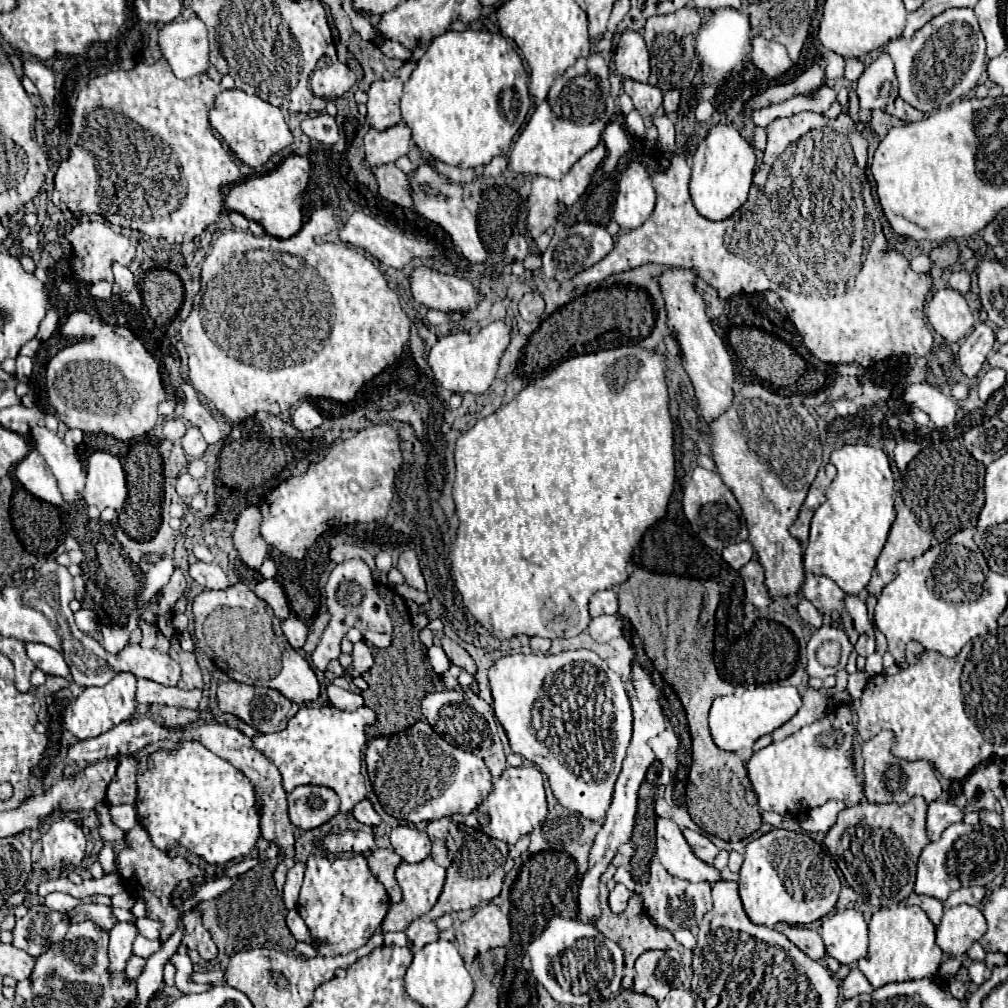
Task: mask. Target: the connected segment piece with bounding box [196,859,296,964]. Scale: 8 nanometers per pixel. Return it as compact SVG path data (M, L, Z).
M262 861L256 865L252 871L246 871L240 875L234 885L222 893L222 897L204 901L196 907L196 911L202 917L202 925L208 929L210 937L214 939L218 947L218 955L212 964L219 964L220 957L232 955L242 949L252 949L252 947L262 947L264 943L274 943L282 951L290 951L296 945L296 939L286 927L286 909L280 899L278 889L274 887L272 871L276 863L274 861Z

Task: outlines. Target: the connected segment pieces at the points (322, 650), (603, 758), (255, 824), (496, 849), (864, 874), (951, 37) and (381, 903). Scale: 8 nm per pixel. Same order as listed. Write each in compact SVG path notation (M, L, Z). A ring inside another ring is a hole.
M350 559L344 563L338 563L334 571L330 573L330 579L326 583L326 597L328 597L328 611L330 611L330 623L322 635L322 641L318 643L316 651L312 653L312 663L316 669L326 671L328 661L338 659L340 655L340 641L348 633L350 627L356 627L364 633L364 639L374 647L388 647L392 641L392 621L386 611L386 603L382 597L374 591L376 583L370 575L370 567L362 559ZM350 589L350 591L348 591ZM362 589L358 595L350 597L348 593Z
M576 649L558 655L504 655L492 663L488 679L494 699L492 707L508 735L510 749L546 773L554 797L566 809L602 823L602 815L606 815L606 807L610 807L610 795L632 737L632 707L620 677L594 651Z
M180 741L172 751L160 749L148 755L148 769L138 773L136 811L140 825L148 831L158 849L170 851L174 845L180 845L210 865L224 865L248 857L260 837L260 813L254 785L244 783L244 773L240 769L208 751L198 741Z
M438 819L438 821L432 821L428 823L426 827L426 833L430 835L432 839L432 859L442 865L446 869L446 883L444 883L444 889L438 897L438 903L430 909L428 917L430 919L438 919L446 913L452 913L452 911L462 911L462 909L472 909L472 907L478 907L480 903L486 903L486 901L492 901L500 889L502 889L502 881L504 881L504 861L508 857L508 847L504 841L498 841L498 839L492 839L488 835L484 835L482 831L476 831L472 837L468 837L466 841L466 861L462 865L462 847L460 845L454 845L452 841L448 841L448 835L450 835L450 829L448 829L448 819Z
M912 797L908 803L858 803L838 813L838 821L824 837L824 845L844 873L848 885L874 907L904 901L914 891L920 851L930 843L926 835L926 801Z
M952 7L942 11L912 37L892 39L886 45L886 51L896 65L900 97L926 115L950 105L974 89L988 61L984 35L974 11L968 7Z
M310 855L298 899L298 913L310 929L310 939L322 957L346 955L372 937L390 907L384 885L374 879L364 855L350 859L336 855Z

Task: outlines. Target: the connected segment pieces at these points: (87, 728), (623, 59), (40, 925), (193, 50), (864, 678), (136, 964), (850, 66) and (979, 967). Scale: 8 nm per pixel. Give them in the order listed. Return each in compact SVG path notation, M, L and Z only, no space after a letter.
M118 673L108 685L104 687L88 687L84 689L78 699L68 707L64 715L66 729L74 733L78 739L88 739L88 737L98 737L100 733L112 729L114 725L130 719L136 711L136 677L132 673Z
M624 31L618 37L618 47L614 55L614 67L616 73L624 79L634 79L640 83L648 81L650 75L650 63L648 63L648 49L640 33L636 31Z
M34 905L26 917L16 921L12 931L14 945L28 951L32 957L38 957L64 939L68 925L70 921L64 913L50 911L44 905Z
M180 11L176 21L158 23L161 26L160 51L178 79L188 79L210 69L208 29L197 16L194 17L196 19L184 21Z
M856 671L848 677L847 687L850 687L851 700L859 699L871 676L866 671Z
M132 955L126 963L126 975L130 981L136 981L136 977L142 973L142 967L146 965L146 959L144 957L138 957L138 955Z
M846 59L846 71L844 71L844 79L848 81L856 81L862 71L866 67L866 59Z
M974 961L968 967L968 973L970 973L970 979L972 979L974 985L982 985L984 981L988 981L992 977L992 969L986 967L982 961Z

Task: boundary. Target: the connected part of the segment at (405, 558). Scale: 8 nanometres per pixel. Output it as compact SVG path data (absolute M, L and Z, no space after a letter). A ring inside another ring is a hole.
M404 551L398 559L398 571L404 575L406 585L418 591L426 591L426 581L422 577L420 565L418 565L418 557L414 551Z

